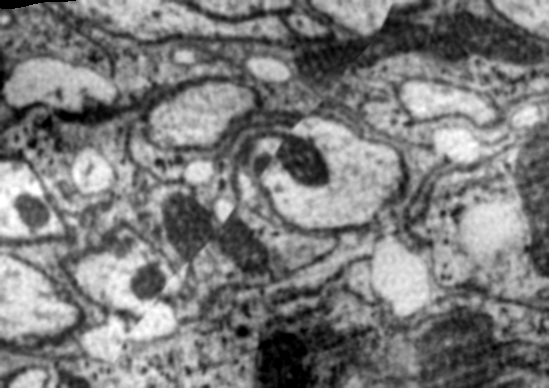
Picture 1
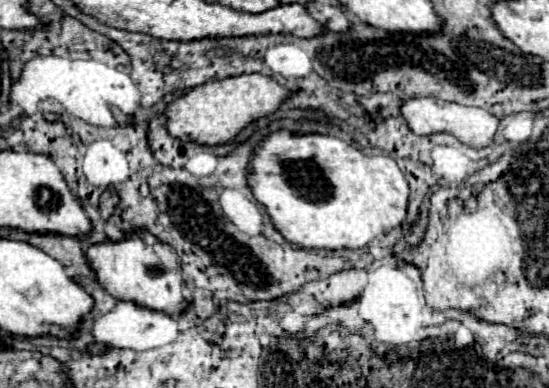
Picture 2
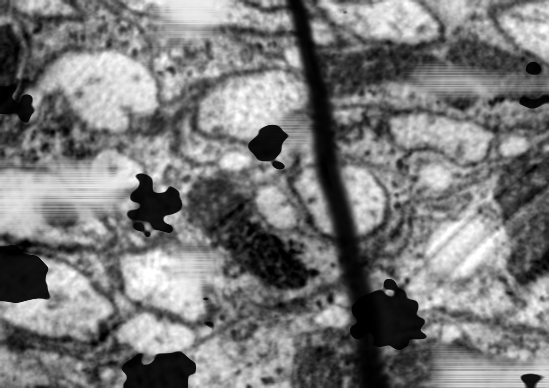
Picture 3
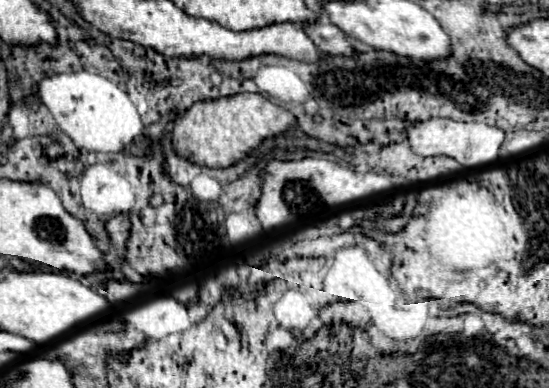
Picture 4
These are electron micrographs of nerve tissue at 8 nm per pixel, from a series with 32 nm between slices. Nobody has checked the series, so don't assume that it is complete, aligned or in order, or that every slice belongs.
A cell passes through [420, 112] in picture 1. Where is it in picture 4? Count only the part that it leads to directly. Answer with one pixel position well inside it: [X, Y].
[477, 146]

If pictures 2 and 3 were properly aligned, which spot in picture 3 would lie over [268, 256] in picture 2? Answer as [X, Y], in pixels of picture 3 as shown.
[295, 249]

